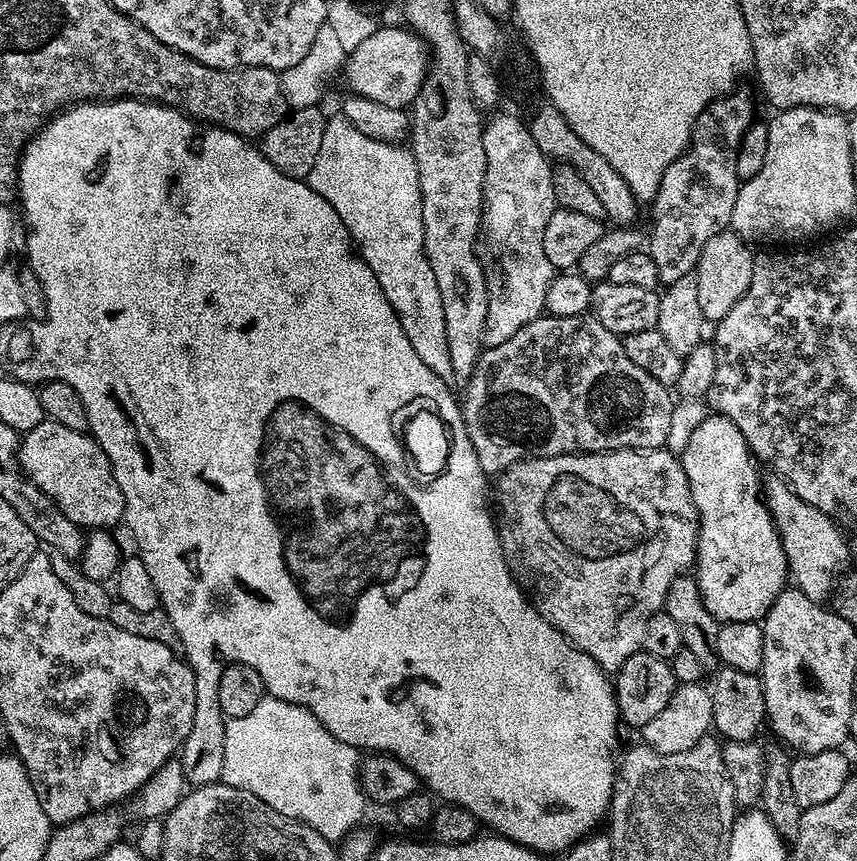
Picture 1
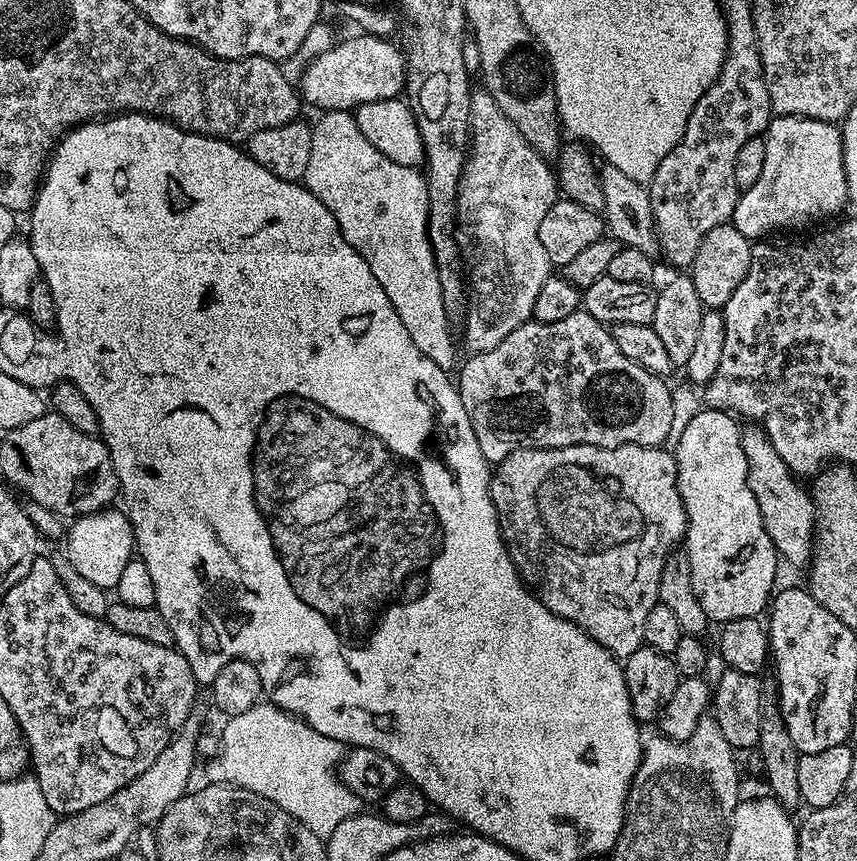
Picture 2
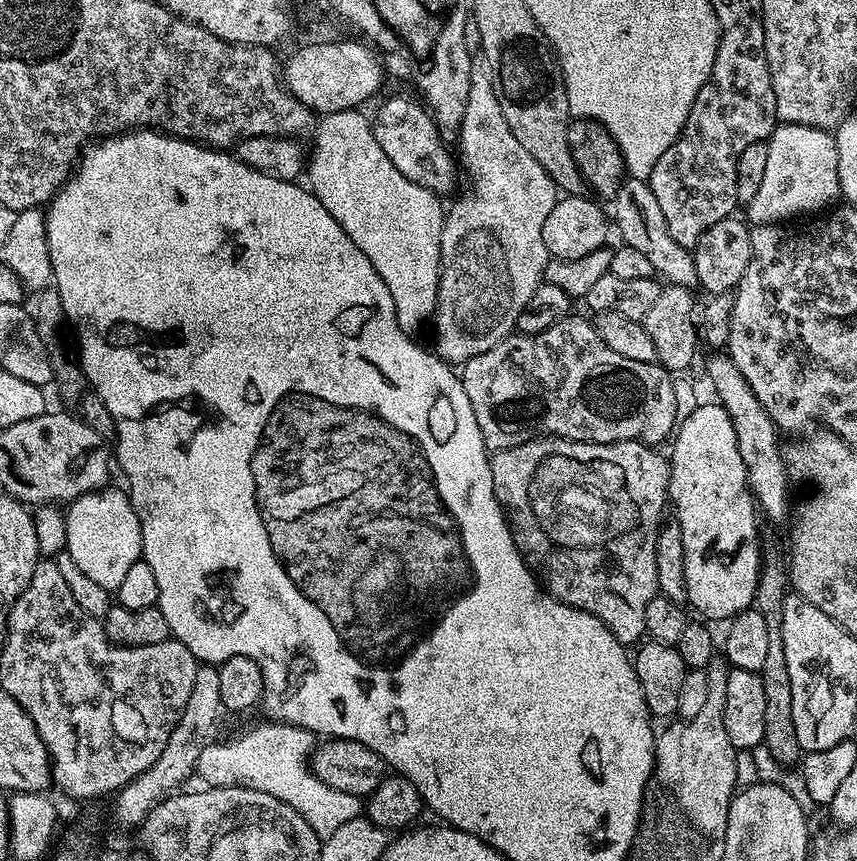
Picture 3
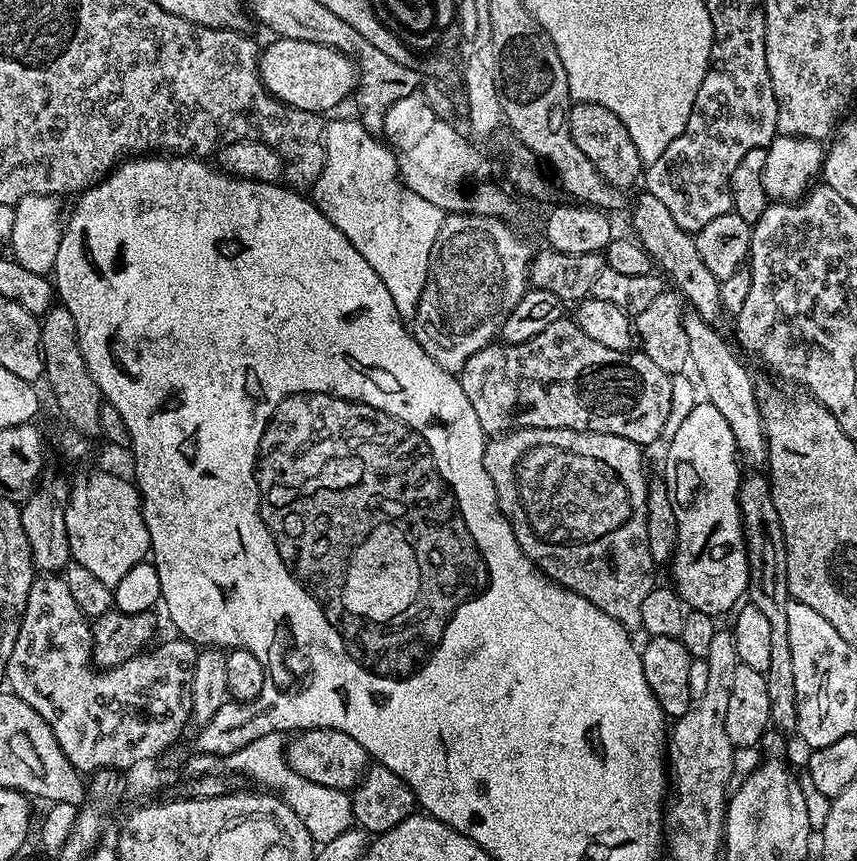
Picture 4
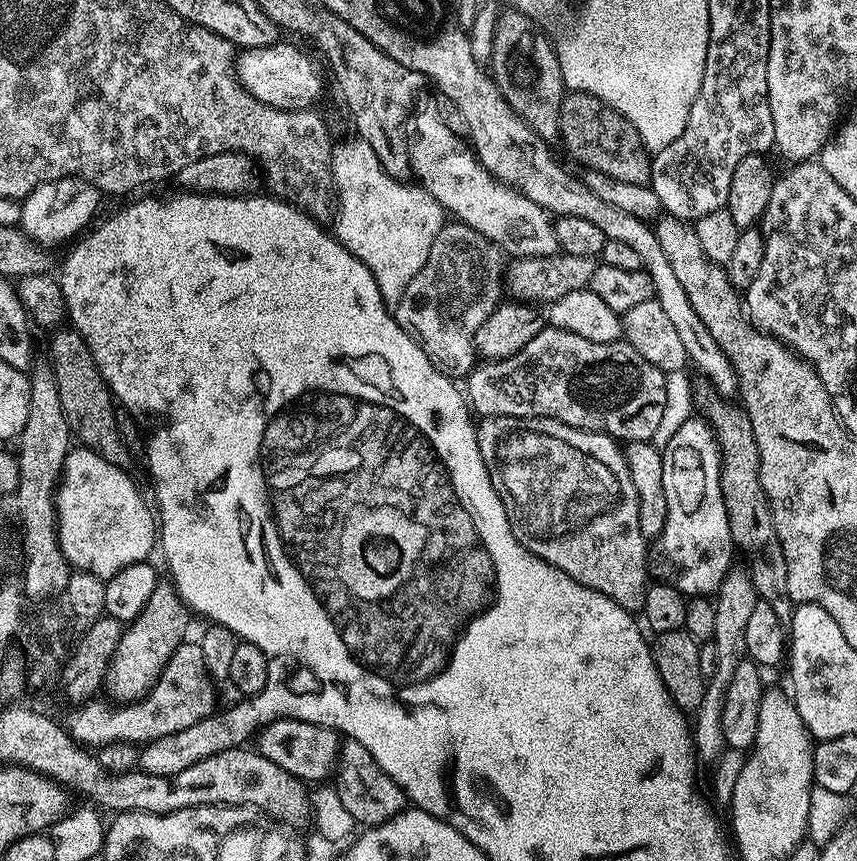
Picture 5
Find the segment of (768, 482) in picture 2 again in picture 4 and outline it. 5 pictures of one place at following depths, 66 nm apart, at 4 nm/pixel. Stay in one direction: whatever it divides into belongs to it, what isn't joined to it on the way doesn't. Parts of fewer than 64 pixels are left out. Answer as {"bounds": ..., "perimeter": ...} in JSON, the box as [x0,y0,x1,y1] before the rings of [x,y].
{"bounds":[682,310,768,465],"perimeter":[[[694,310],[685,311],[682,326],[686,326],[686,339],[690,342],[690,364],[698,377],[699,387],[706,395],[707,403],[718,406],[722,418],[730,422],[730,430],[734,430],[736,451],[752,464],[763,465],[768,459],[768,443],[764,437],[764,423],[760,413],[760,404],[756,401],[756,384],[744,364],[732,353],[733,345],[723,340],[712,329],[713,325],[703,320]]]}

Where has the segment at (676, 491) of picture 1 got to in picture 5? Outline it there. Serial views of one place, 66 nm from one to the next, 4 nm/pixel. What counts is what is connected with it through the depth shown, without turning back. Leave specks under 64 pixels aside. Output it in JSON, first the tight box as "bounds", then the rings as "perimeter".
{"bounds":[476,416,650,610],"perimeter":[[[489,416],[479,421],[476,437],[478,438],[478,450],[482,454],[482,462],[490,474],[490,482],[496,488],[498,498],[502,498],[502,506],[508,515],[510,526],[526,546],[538,558],[550,562],[558,570],[562,570],[574,582],[586,586],[590,590],[598,590],[603,596],[610,597],[615,604],[636,610],[644,603],[644,589],[650,580],[650,548],[644,539],[642,530],[638,526],[638,494],[634,490],[634,478],[630,476],[628,463],[624,457],[624,448],[613,437],[604,432],[583,432],[580,428],[571,428],[557,420],[547,420],[541,416],[528,416],[525,420],[519,420],[513,416]]]}

